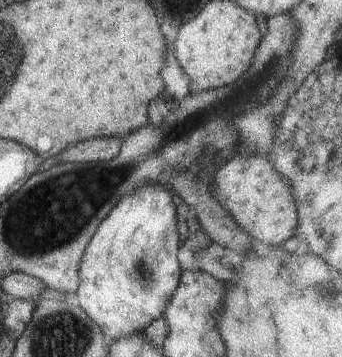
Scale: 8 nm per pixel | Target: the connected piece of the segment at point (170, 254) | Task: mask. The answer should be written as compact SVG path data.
M144 183L122 195L112 211L100 221L92 239L86 245L78 268L78 287L75 291L80 309L100 327L107 341L128 337L143 331L152 321L163 317L166 304L178 285L181 269L177 261L181 244L176 232L174 205L167 188L156 183Z

